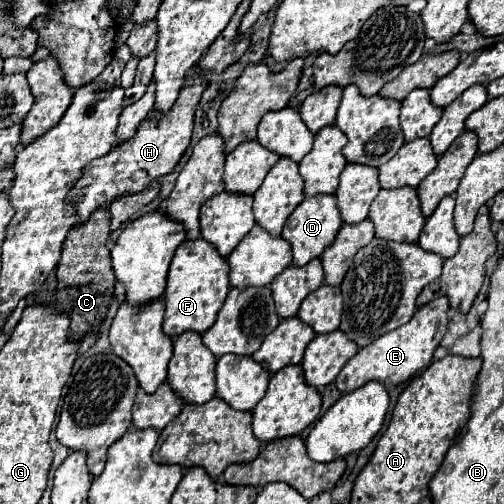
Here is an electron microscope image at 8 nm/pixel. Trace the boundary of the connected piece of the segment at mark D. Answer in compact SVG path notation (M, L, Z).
M317 194L317 196L307 196L287 218L285 228L283 228L283 238L293 248L293 264L301 266L307 264L309 260L317 258L323 254L323 250L335 240L337 230L343 226L341 212L337 208L337 198L335 194Z

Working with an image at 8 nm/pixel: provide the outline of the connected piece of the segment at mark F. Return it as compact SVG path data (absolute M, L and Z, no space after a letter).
M185 240L181 246L177 246L169 276L167 276L167 288L163 294L165 300L165 320L163 330L171 338L183 334L185 330L205 332L215 322L215 316L219 308L223 306L223 300L229 292L229 264L215 246L211 246L207 240Z

